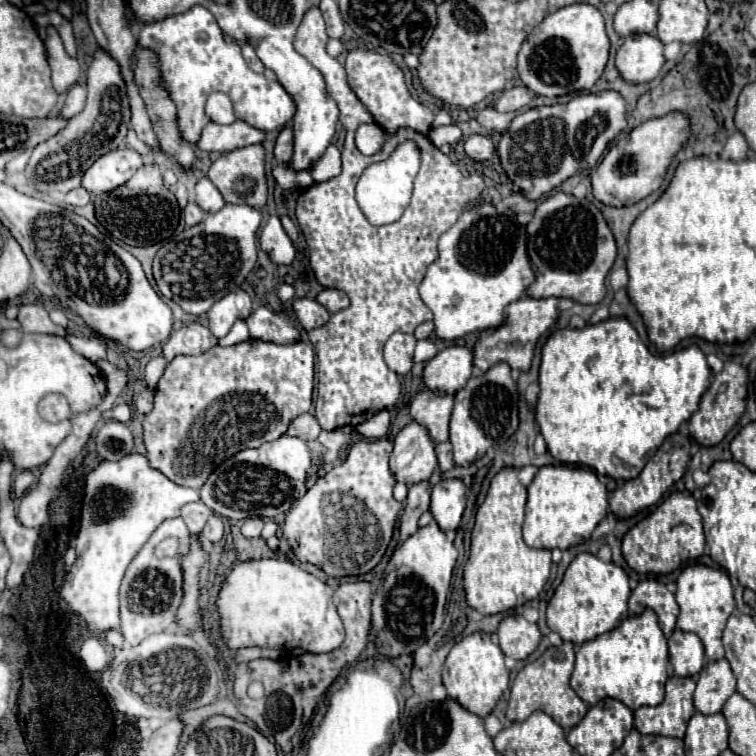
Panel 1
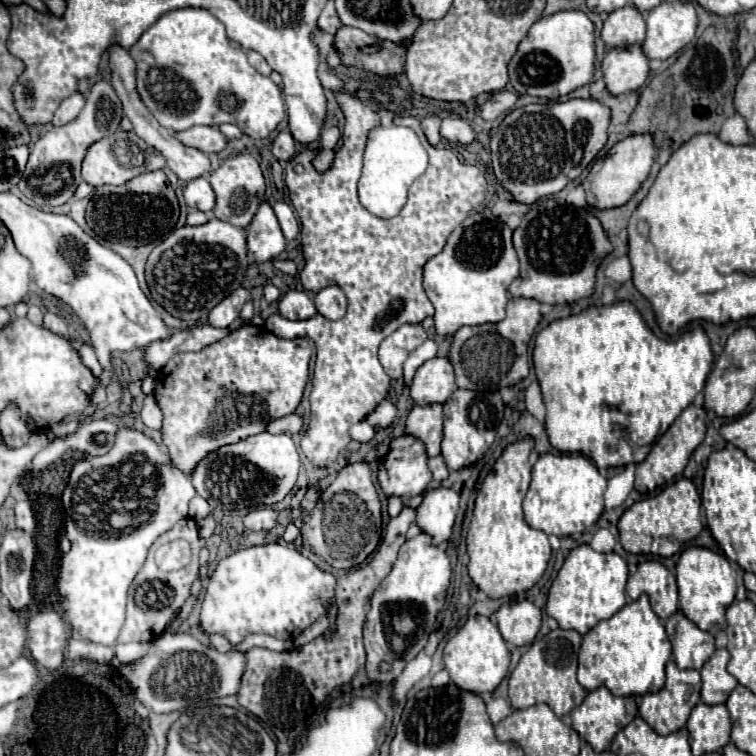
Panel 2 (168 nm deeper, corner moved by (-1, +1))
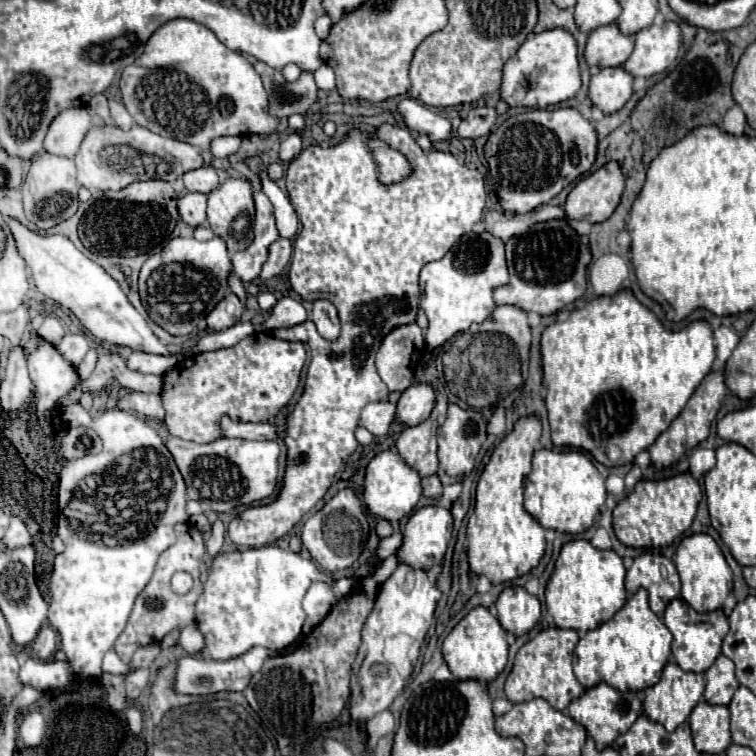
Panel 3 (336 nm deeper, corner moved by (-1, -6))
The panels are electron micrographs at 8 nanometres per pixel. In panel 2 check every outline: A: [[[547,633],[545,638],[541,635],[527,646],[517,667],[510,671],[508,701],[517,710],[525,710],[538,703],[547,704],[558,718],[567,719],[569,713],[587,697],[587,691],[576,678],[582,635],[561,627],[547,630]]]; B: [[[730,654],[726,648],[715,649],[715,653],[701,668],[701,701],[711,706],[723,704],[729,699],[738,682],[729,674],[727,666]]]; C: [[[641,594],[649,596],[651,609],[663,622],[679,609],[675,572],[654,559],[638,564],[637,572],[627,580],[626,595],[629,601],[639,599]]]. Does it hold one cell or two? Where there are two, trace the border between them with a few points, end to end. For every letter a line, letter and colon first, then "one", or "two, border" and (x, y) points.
A: one
B: one
C: one

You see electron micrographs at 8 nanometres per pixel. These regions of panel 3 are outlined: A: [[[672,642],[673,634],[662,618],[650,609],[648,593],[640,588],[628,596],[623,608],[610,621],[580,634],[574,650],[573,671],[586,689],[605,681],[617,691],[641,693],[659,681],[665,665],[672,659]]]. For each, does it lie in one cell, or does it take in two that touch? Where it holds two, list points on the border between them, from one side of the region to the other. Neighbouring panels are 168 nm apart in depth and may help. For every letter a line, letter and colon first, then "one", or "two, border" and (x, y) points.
A: one

